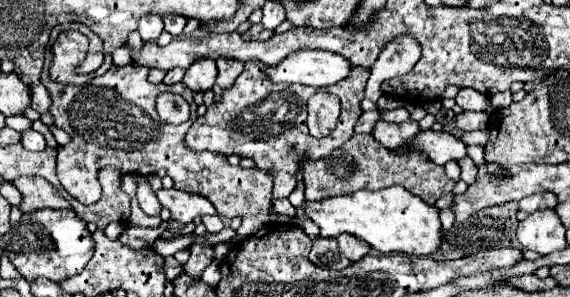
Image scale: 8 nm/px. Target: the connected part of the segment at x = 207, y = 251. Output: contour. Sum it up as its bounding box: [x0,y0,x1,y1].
[184,243,214,279]

